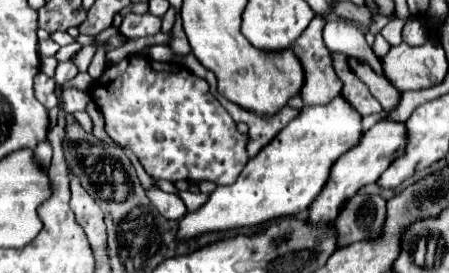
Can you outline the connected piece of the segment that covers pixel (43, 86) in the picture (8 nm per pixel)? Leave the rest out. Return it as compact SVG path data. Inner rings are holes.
M38 74L38 78L34 80L34 90L36 90L36 98L48 108L52 110L56 106L56 96L54 96L54 82L46 76L46 74Z

